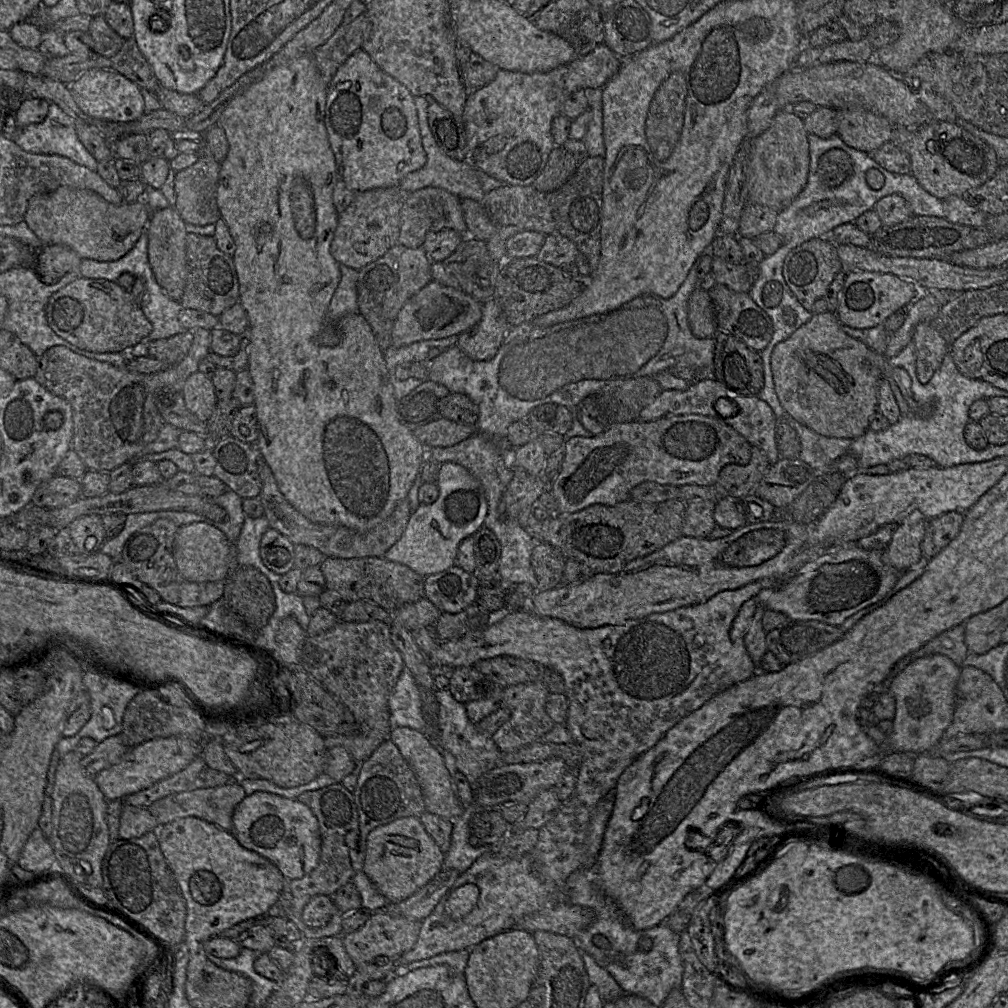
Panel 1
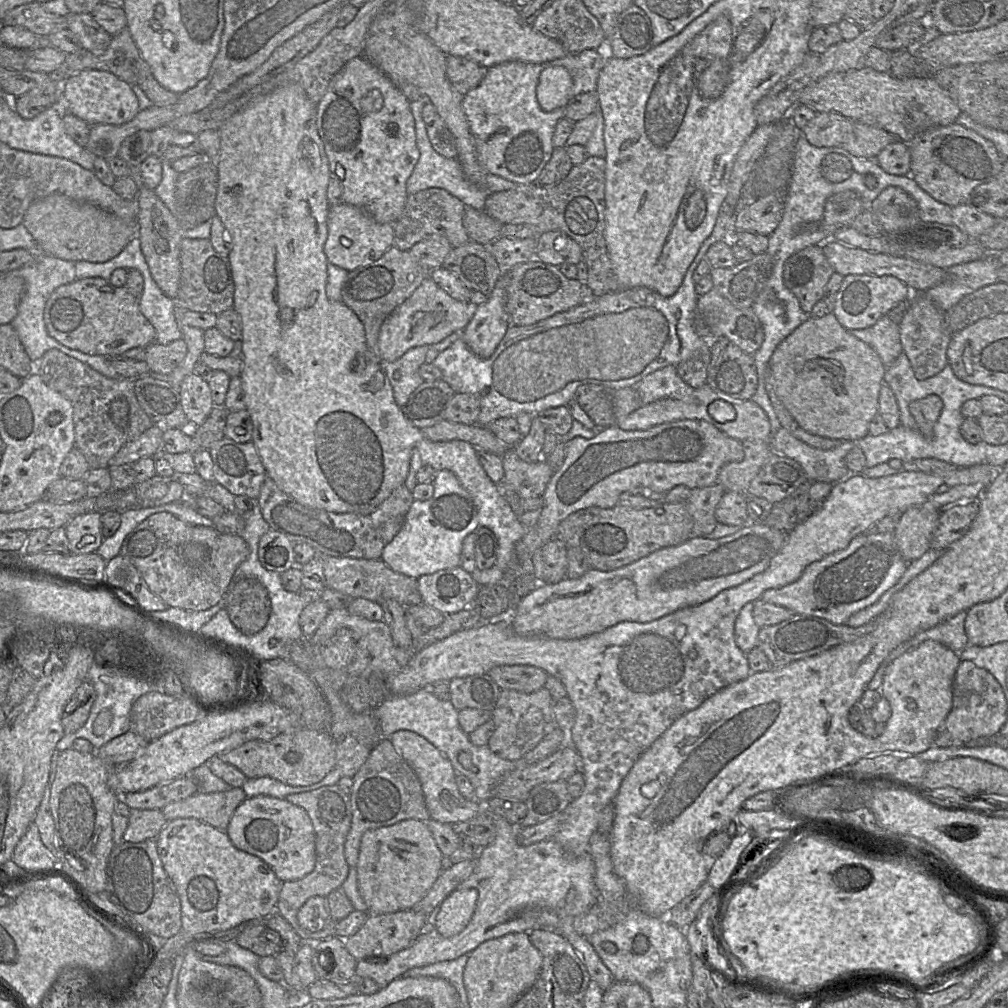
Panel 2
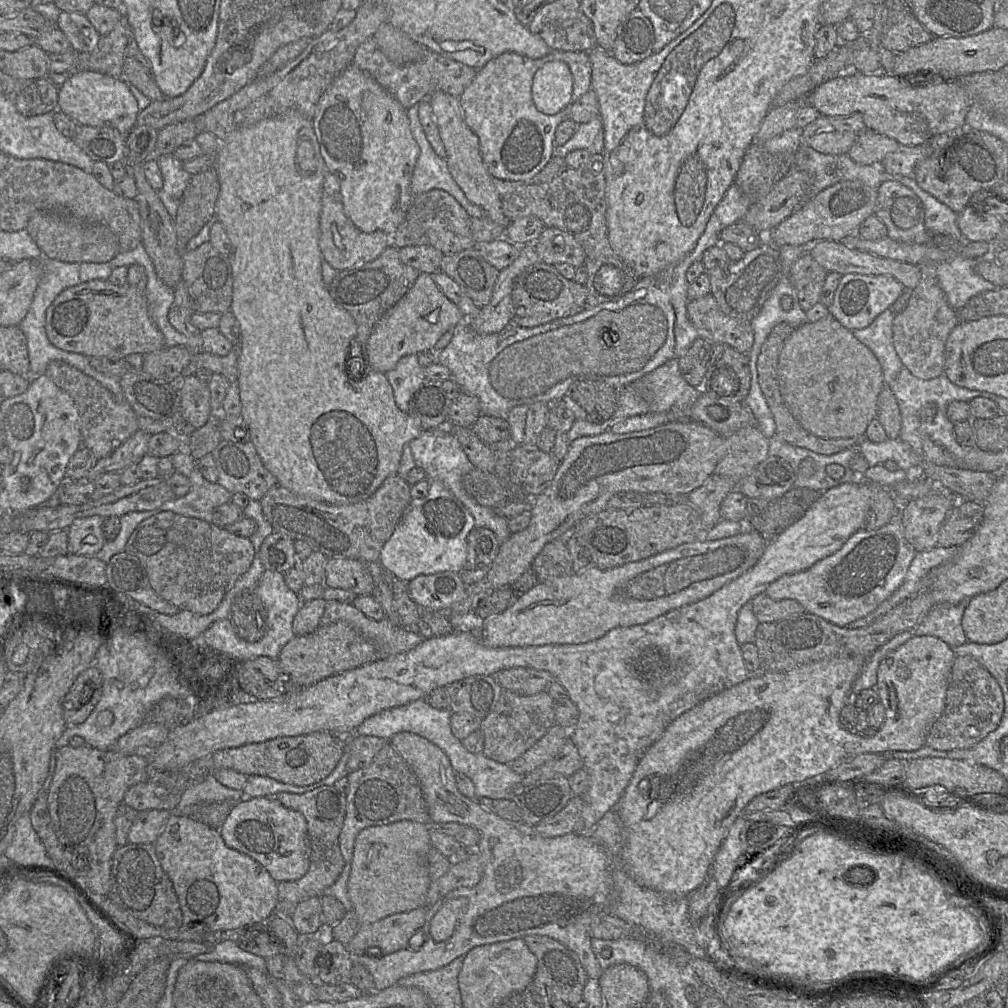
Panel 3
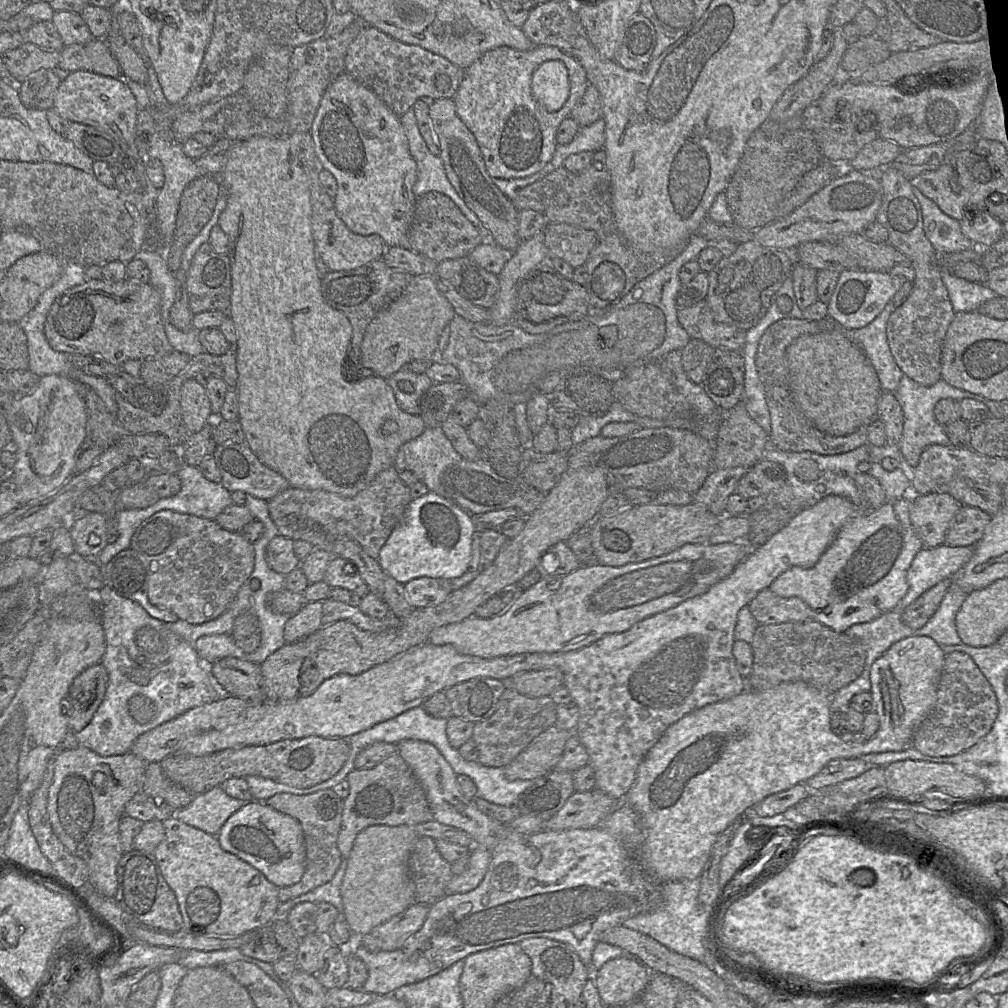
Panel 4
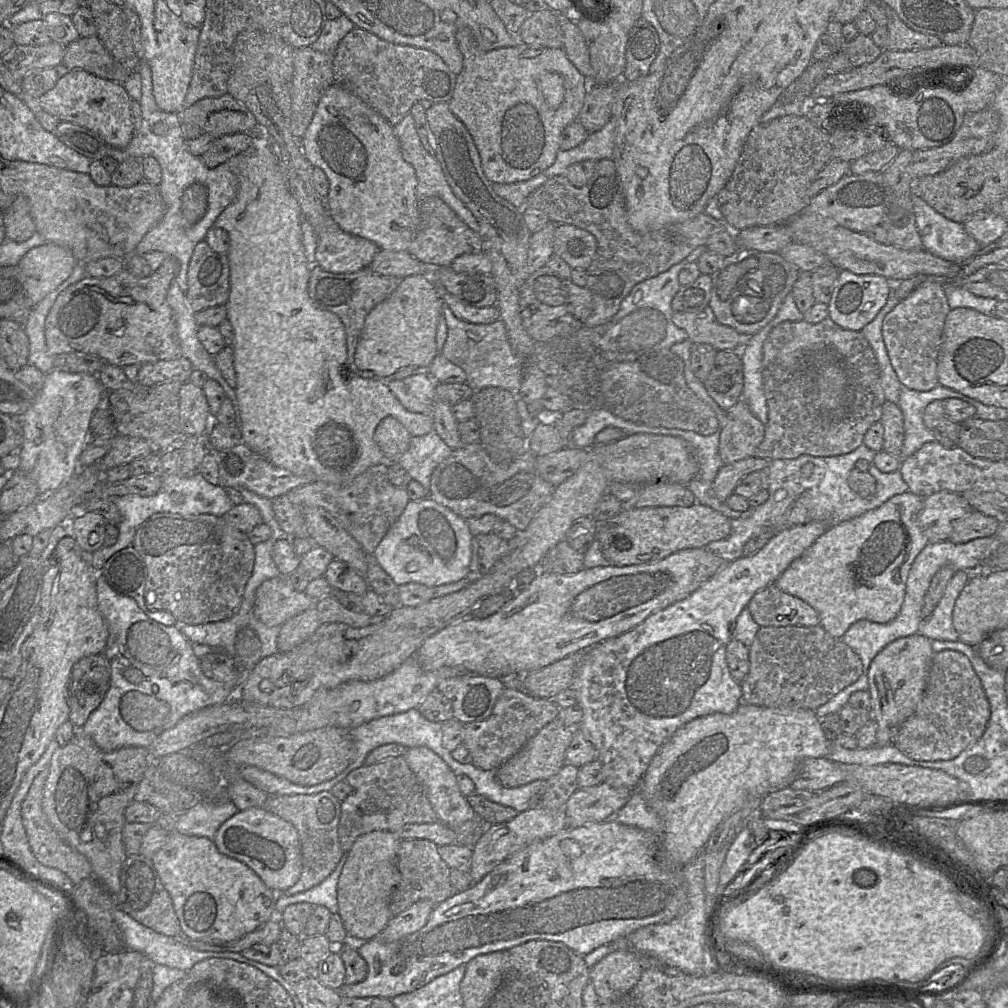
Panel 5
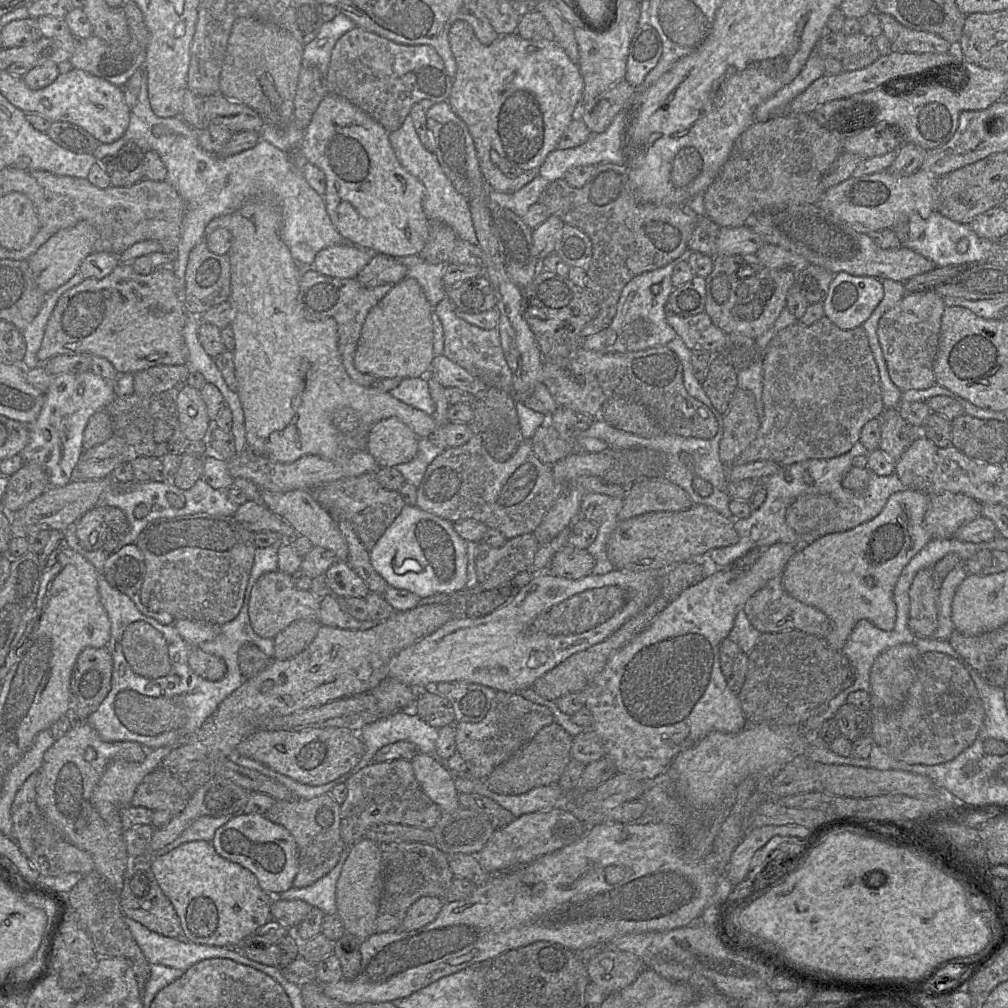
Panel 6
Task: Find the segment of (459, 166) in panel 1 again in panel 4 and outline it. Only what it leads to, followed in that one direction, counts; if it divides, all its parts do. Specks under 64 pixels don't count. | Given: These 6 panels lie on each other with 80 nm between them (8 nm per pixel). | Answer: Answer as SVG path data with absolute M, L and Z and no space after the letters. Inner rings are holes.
M413 106L400 117L400 120L408 140L409 152L416 161L417 179L413 185L414 195L419 197L430 191L442 193L456 204L474 226L481 228L478 217L468 208L449 182L440 157L429 151L417 126Z

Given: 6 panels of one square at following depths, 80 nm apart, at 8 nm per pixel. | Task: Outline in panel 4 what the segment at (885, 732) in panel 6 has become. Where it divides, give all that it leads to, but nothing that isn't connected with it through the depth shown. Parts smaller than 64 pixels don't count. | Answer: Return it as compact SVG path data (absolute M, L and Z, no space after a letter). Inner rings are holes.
M963 652L946 654L933 710L915 730L911 746L927 756L952 756L975 745L992 728L998 702L985 676Z

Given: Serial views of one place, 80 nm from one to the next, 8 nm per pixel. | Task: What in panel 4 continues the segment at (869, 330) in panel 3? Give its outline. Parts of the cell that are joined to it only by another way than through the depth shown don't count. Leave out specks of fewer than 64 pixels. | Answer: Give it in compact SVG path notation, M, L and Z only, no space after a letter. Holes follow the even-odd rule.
M889 302L872 322L853 331L854 340L877 372L882 391L892 393L903 376L891 353L886 333L887 321L895 308L893 302Z

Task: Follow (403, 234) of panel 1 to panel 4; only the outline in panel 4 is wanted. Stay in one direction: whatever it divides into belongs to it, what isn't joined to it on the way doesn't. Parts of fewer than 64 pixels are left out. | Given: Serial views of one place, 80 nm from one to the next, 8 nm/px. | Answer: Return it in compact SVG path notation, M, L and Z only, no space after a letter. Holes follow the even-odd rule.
M430 191L416 199L413 218L400 247L422 254L437 263L467 256L475 247L488 240L446 195Z

